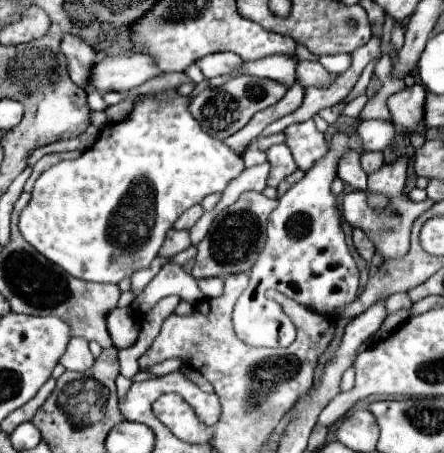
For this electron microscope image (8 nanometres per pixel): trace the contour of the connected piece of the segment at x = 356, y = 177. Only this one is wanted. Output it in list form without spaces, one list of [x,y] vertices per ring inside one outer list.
[[[347,151],[345,153],[343,161],[339,163],[337,175],[339,175],[339,179],[343,179],[345,183],[353,185],[355,189],[363,191],[367,187],[367,175],[361,169],[361,165],[359,165],[359,153],[355,153],[355,151]]]

